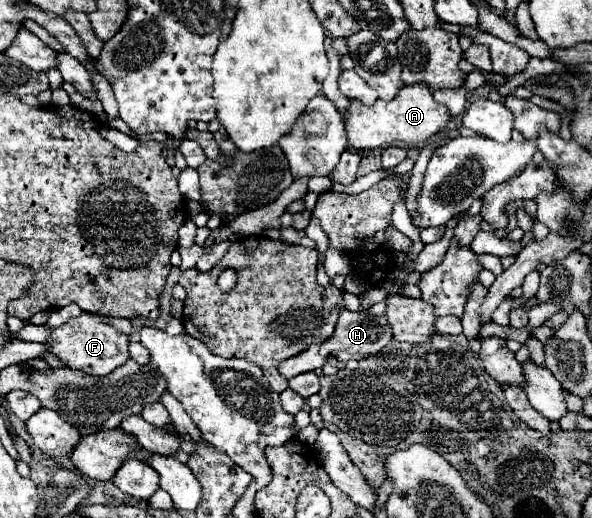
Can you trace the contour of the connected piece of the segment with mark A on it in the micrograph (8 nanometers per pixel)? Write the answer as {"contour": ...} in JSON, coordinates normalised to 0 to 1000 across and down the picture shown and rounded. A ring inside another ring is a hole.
{"contour":[[[716,160],[686,164],[672,180],[666,195],[635,195],[628,207],[615,207],[605,195],[591,195],[588,230],[584,230],[584,261],[588,288],[598,292],[649,292],[666,280],[703,284],[706,276],[723,272],[726,264],[753,253],[757,234],[764,230],[757,207],[736,199],[730,191],[730,176]]]}

